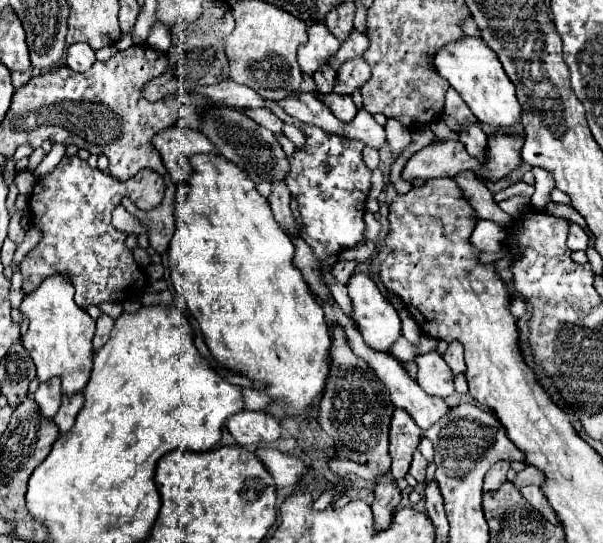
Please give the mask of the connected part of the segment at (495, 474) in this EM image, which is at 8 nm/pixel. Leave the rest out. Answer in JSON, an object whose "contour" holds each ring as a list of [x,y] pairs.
{"contour":[[[501,460],[501,462],[497,462],[489,472],[487,472],[487,476],[485,476],[485,486],[483,486],[483,490],[499,490],[499,486],[507,480],[505,476],[507,476],[507,470],[511,468],[511,464],[507,462],[507,460]]]}

